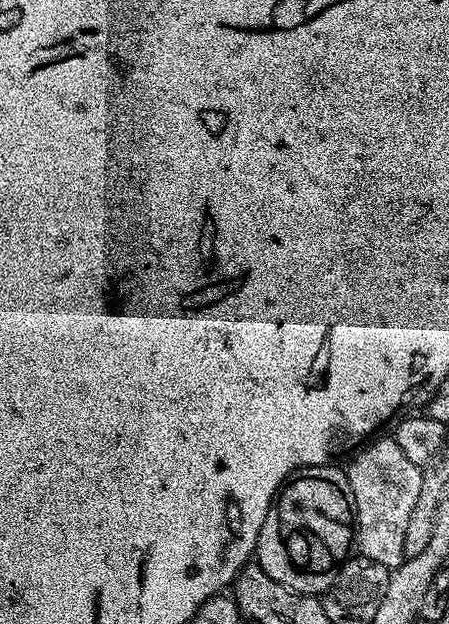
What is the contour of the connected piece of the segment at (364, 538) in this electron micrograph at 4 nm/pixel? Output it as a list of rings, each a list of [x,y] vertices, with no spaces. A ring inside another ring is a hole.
[[[372,438],[366,445],[360,446],[350,456],[351,464],[346,464],[345,470],[349,489],[353,489],[354,542],[358,554],[369,557],[369,561],[377,561],[377,565],[394,569],[400,567],[405,558],[405,529],[409,529],[413,505],[417,505],[417,497],[421,497],[423,467],[405,457],[395,438],[379,438]]]

